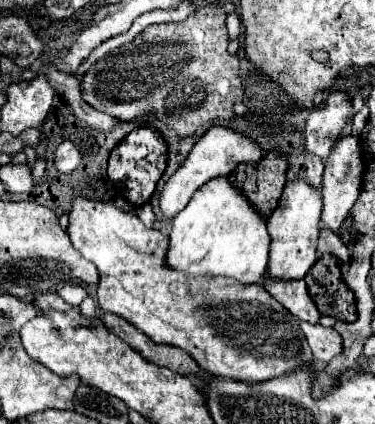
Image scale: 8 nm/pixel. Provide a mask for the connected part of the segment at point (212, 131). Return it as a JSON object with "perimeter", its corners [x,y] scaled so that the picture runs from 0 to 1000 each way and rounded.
{"perimeter":[[[560,297],[533,330],[517,340],[507,363],[496,368],[491,387],[459,410],[459,420],[443,429],[432,458],[427,458],[427,495],[443,514],[464,514],[512,467],[512,458],[549,434],[549,425],[576,415],[608,415],[635,387],[677,387],[699,373],[699,349],[661,321],[603,302],[603,297]]]}

